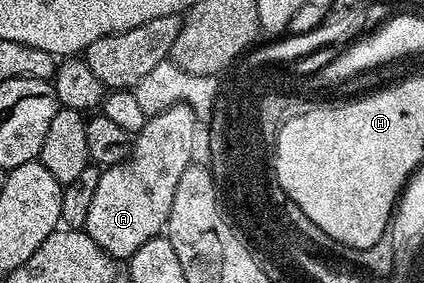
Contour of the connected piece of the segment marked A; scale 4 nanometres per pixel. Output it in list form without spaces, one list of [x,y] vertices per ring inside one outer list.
[[[177,103],[163,113],[150,115],[132,140],[129,158],[102,170],[83,230],[108,255],[128,261],[137,252],[139,245],[147,245],[147,241],[158,238],[166,230],[171,201],[175,201],[175,185],[179,185],[179,177],[183,177],[185,170],[194,162],[193,142],[197,139],[197,123],[199,116],[186,103]]]

